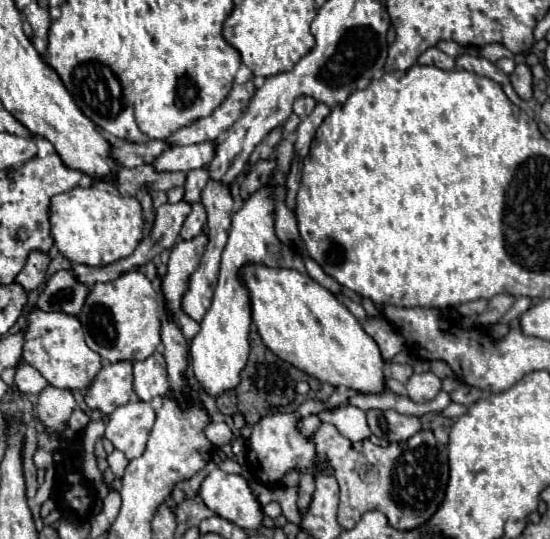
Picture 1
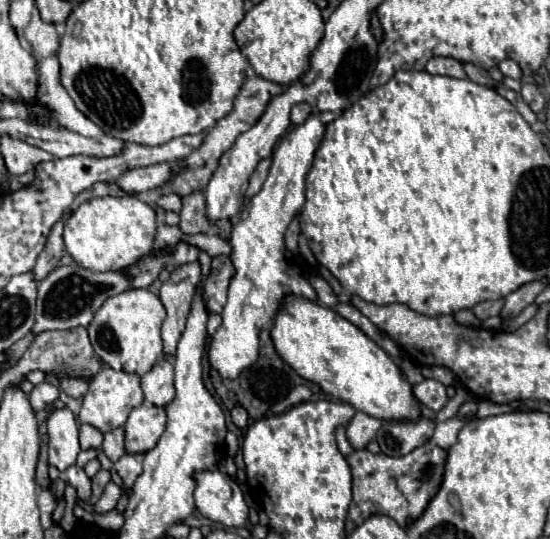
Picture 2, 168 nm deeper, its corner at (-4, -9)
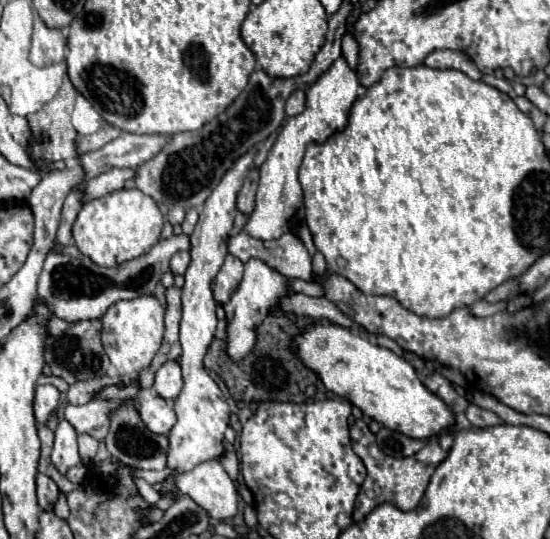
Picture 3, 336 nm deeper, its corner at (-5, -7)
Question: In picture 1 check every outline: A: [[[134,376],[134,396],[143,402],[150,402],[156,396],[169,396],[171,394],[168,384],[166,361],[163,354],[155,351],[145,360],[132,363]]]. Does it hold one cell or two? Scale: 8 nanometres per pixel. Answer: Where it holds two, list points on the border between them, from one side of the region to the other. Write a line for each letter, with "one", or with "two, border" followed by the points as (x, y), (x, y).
A: one

